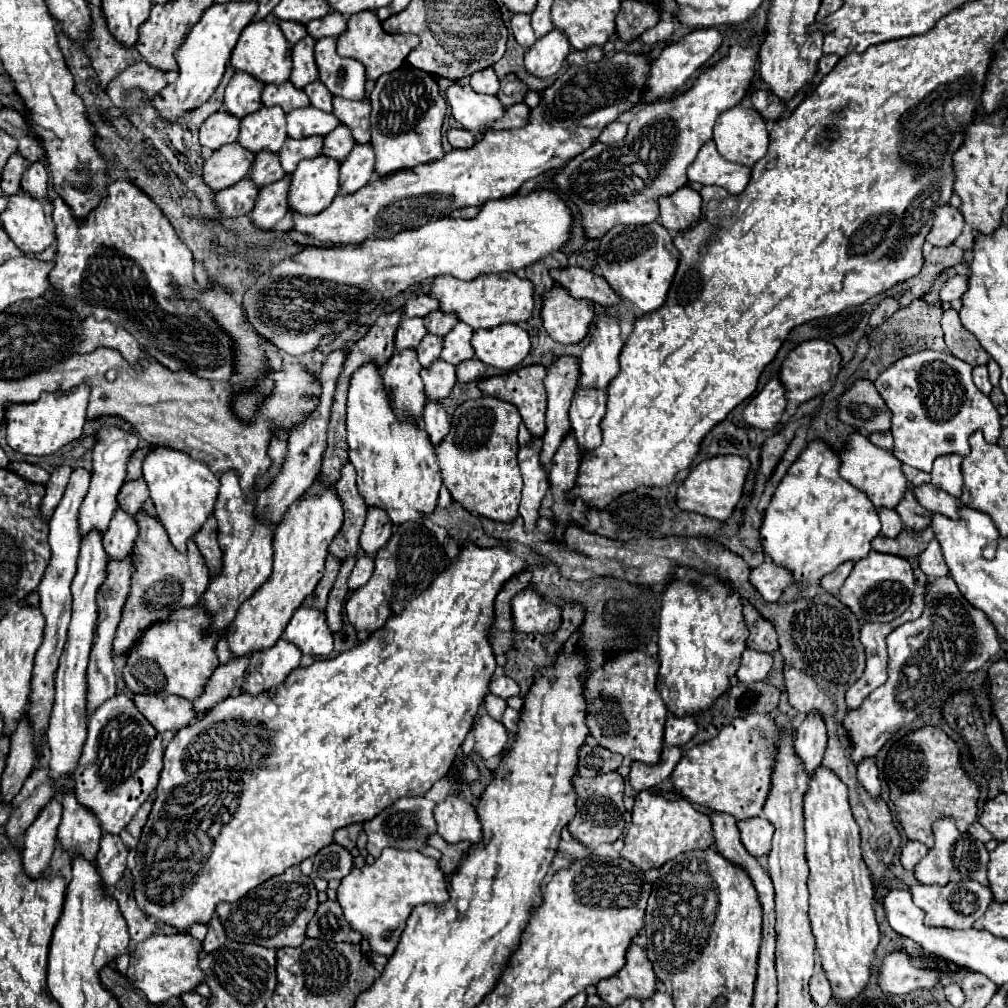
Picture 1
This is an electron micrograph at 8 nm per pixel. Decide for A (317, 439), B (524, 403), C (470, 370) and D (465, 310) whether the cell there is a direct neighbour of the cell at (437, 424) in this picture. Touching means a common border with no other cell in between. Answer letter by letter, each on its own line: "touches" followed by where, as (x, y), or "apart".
A: apart
B: apart
C: apart
D: apart

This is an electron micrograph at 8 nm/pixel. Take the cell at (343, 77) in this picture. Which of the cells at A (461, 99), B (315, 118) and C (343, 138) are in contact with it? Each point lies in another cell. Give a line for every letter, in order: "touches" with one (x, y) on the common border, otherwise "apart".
A: apart
B: apart
C: apart

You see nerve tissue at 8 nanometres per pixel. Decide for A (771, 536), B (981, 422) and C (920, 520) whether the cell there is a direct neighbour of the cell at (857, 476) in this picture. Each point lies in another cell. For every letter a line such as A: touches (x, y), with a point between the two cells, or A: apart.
A: touches (853, 486)
B: touches (897, 458)
C: touches (901, 498)

